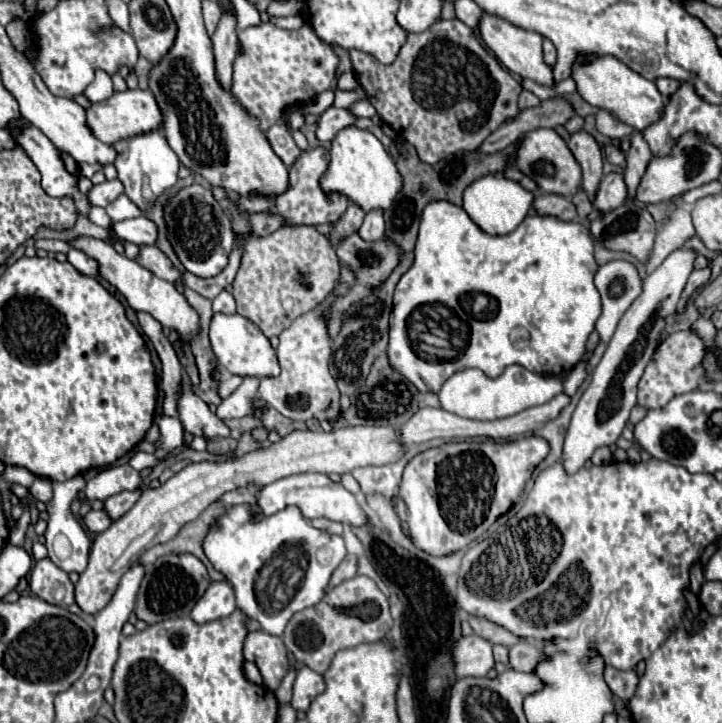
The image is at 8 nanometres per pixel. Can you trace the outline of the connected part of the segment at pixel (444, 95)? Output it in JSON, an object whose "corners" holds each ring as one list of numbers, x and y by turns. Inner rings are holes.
{"corners":[[439,19,437,25,429,31,409,33,397,61,391,65,381,65,371,55,355,49,349,51,349,55,355,79,359,81,367,99,377,109,377,115,387,125,391,125,391,129,399,137,409,141,425,163,437,163,457,151,475,151,499,127,499,123,519,113,519,81,495,59,495,55,487,51,479,35,471,27,463,25,459,19]]}

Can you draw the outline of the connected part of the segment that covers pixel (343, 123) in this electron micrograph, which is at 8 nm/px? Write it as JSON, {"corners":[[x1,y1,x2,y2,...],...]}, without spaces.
{"corners":[[329,107,317,121,317,129,315,129,315,137,319,141,331,141,339,129,347,127,347,125,353,125,355,123,355,117,347,111,347,109,335,109,335,107]]}

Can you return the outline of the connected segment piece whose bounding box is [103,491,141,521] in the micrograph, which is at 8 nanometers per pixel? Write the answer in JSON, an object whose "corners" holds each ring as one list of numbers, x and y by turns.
{"corners":[[123,491,123,493,117,493,113,497,107,497,103,501,103,511,115,521,135,505,139,495,141,495,141,491]]}

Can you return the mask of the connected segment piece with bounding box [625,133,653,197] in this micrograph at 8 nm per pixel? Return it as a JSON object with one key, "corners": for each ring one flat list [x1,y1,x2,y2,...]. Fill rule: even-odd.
{"corners":[[633,133,631,147,627,151,627,169,625,169,625,183,629,187,629,197,635,197,637,185,639,185,641,177,645,175,651,157,653,155,651,155,647,141,643,139,643,133]]}

